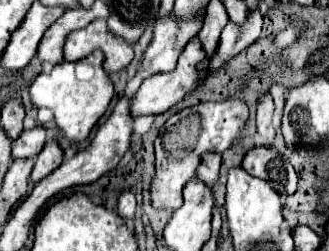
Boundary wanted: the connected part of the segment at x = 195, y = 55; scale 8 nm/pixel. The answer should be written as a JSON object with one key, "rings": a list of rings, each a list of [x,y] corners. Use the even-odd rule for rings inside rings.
{"rings":[[[192,37],[188,41],[188,45],[184,47],[180,59],[178,59],[178,65],[174,71],[168,71],[168,73],[156,73],[156,75],[150,75],[142,87],[136,91],[136,95],[132,97],[132,113],[134,117],[142,117],[146,113],[152,113],[152,115],[158,115],[158,113],[164,113],[168,111],[172,105],[176,105],[178,101],[182,101],[192,89],[196,89],[200,85],[200,79],[204,77],[204,71],[198,69],[200,63],[204,63],[208,59],[208,53],[202,49],[202,43],[198,37]]]}

